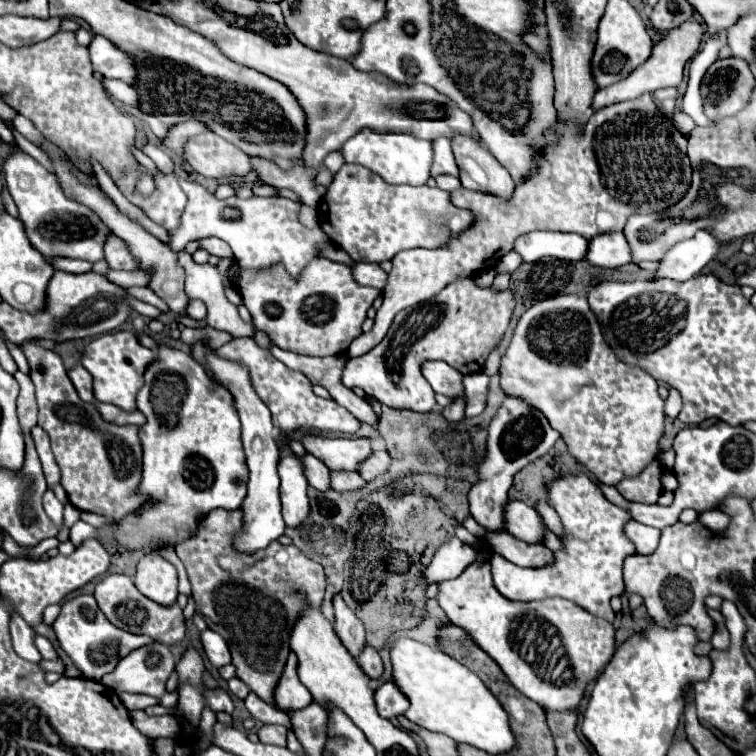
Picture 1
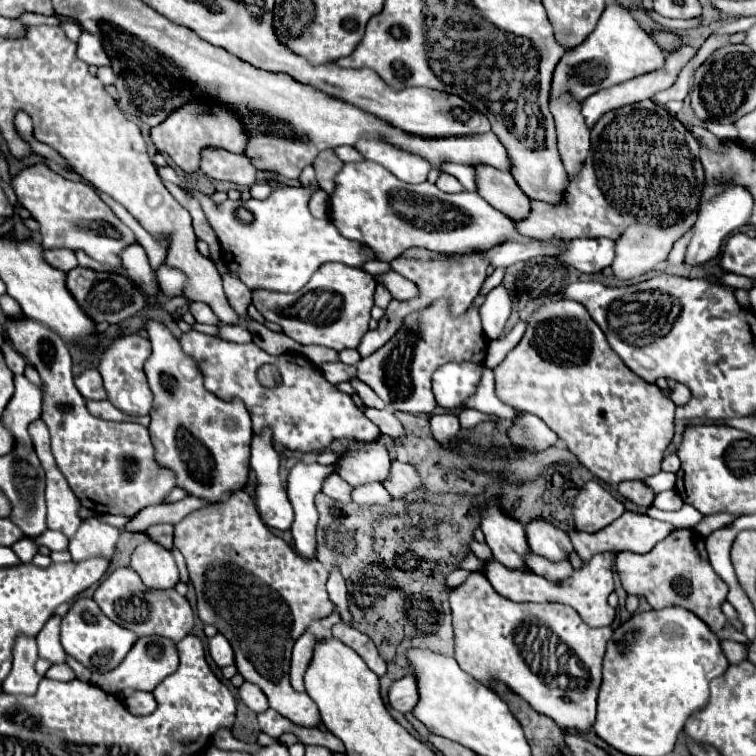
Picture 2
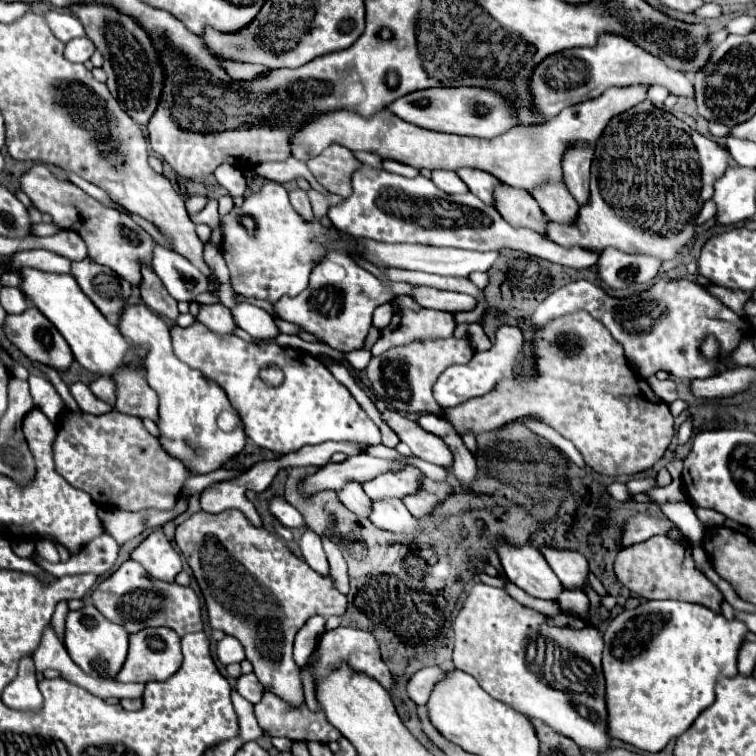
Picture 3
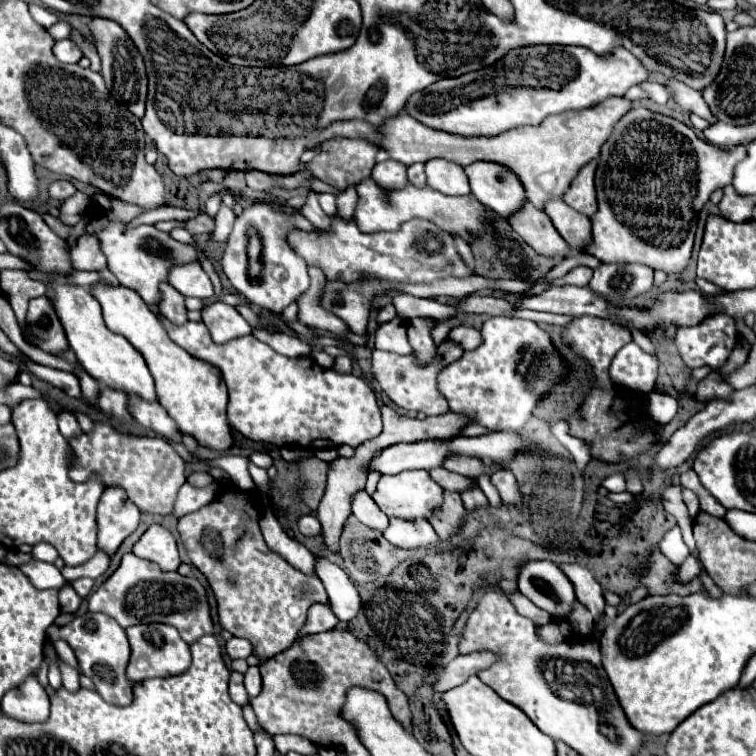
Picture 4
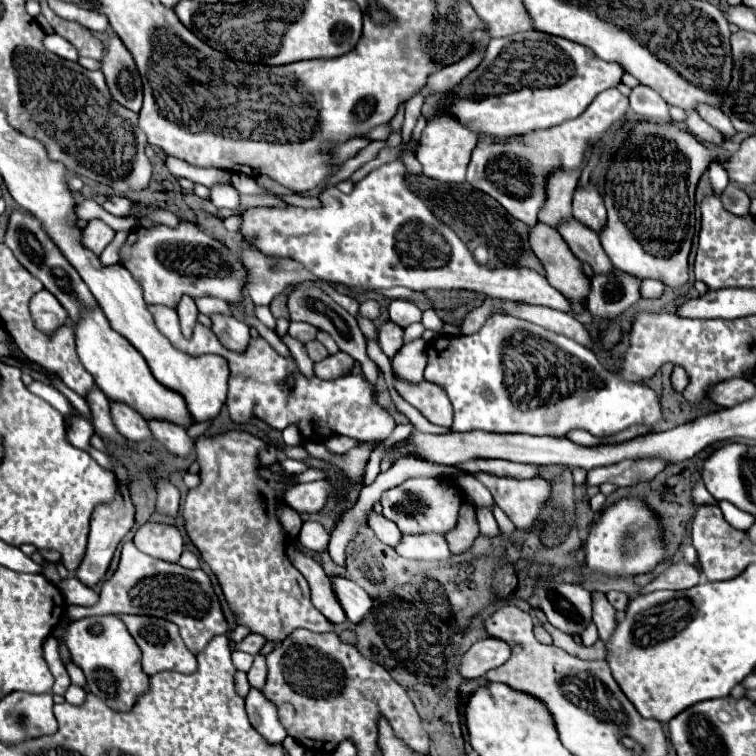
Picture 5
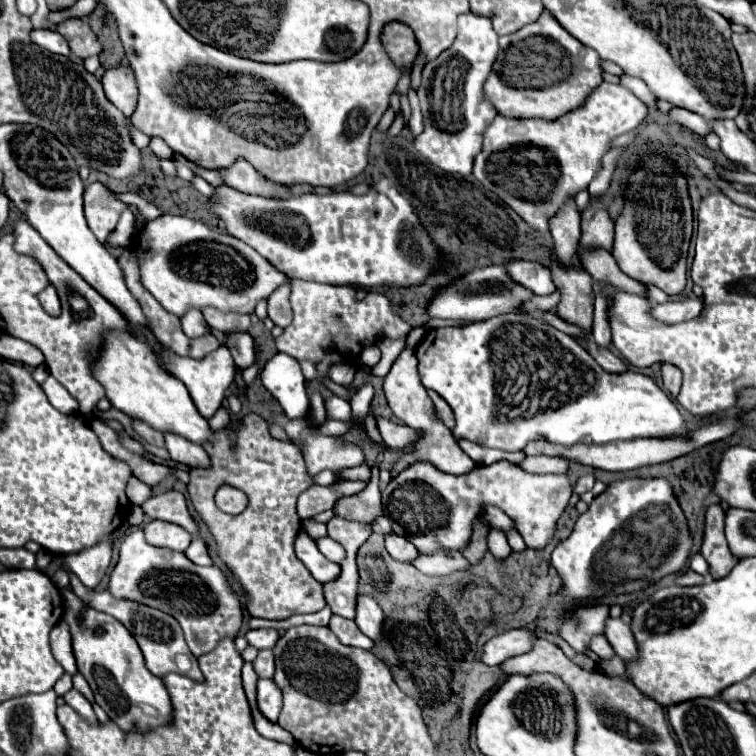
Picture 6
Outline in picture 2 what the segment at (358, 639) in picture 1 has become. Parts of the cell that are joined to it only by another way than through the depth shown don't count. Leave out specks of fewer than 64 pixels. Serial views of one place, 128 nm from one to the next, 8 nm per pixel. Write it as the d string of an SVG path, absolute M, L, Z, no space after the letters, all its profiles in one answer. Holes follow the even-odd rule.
M338 568L330 570L330 578L328 578L328 594L330 600L338 606L340 610L340 618L344 624L352 624L352 614L348 612L348 592L346 592L346 582L340 574Z

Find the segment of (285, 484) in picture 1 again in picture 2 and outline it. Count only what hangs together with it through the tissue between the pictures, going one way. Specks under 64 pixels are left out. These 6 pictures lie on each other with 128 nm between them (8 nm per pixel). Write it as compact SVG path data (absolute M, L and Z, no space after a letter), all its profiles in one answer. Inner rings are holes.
M298 462L288 472L286 490L294 508L294 522L290 530L292 530L296 550L306 558L314 558L314 552L316 552L318 512L314 506L314 496L316 492L322 490L324 476L332 472L334 472L334 466L322 466L316 462L312 464Z

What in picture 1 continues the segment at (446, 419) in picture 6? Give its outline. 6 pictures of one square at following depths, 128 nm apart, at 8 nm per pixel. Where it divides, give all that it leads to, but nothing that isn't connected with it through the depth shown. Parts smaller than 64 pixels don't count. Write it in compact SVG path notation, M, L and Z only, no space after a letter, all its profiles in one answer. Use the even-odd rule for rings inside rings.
M456 280L430 300L398 312L378 346L346 362L344 384L348 388L362 388L368 396L392 408L430 412L436 400L430 384L420 376L420 364L424 360L444 360L463 375L482 372L488 354L502 340L512 312L514 294L510 288L484 288L474 280Z

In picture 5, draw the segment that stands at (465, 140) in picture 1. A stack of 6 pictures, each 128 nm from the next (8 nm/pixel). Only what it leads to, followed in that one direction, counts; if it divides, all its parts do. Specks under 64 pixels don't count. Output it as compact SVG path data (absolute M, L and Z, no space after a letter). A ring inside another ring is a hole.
M534 224L530 226L530 248L532 252L540 258L540 262L544 264L544 270L546 270L546 278L548 282L564 292L564 296L568 296L572 302L574 302L574 312L582 312L582 302L588 298L588 288L590 288L590 278L586 278L582 274L582 266L580 266L580 260L570 252L568 244L564 242L564 238L558 234L556 228L548 226L548 224Z

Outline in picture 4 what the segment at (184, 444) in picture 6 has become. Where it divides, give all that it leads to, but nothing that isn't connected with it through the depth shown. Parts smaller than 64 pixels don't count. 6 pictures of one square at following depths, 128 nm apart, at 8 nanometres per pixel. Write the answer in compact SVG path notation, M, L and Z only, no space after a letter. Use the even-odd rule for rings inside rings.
M136 394L128 396L128 412L132 412L132 416L144 424L148 430L152 430L154 434L160 434L162 438L180 442L182 434L176 428L174 420L168 416L168 412L158 404L158 402L148 402Z

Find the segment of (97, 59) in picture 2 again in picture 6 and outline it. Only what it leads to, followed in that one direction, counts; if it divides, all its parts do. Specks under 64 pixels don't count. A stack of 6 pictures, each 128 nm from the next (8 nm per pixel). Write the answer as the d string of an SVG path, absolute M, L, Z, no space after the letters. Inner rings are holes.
M34 30L32 32L32 40L44 48L44 50L50 50L52 54L62 54L62 56L68 56L70 54L70 46L68 42L64 40L64 36L60 36L58 32L54 30Z

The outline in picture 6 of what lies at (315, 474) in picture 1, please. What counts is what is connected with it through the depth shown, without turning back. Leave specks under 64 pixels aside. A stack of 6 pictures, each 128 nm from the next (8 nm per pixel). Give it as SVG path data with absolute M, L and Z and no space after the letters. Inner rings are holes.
M390 532L390 534L386 534L384 536L386 538L386 550L388 550L388 554L392 556L392 558L396 558L396 560L400 560L400 562L408 562L410 564L410 560L412 558L416 558L416 548L410 544L410 540L408 538L404 538L404 536L398 536L398 534L394 534L394 532Z

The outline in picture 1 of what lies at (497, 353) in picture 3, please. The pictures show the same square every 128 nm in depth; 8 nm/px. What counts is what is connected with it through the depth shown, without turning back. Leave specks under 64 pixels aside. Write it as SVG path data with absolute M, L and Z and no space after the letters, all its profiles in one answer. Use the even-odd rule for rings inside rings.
M432 360L422 362L422 376L430 382L434 392L438 394L444 394L444 396L464 394L462 374L444 362L432 362Z

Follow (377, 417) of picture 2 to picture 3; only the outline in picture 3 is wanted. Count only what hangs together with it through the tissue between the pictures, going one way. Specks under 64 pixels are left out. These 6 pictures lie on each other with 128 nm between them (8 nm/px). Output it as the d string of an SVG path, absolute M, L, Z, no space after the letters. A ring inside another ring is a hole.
M384 410L382 420L398 434L400 442L404 442L412 450L414 456L428 460L428 462L434 462L438 466L450 468L452 454L448 452L448 446L438 436L424 432L418 422L412 422L394 410Z

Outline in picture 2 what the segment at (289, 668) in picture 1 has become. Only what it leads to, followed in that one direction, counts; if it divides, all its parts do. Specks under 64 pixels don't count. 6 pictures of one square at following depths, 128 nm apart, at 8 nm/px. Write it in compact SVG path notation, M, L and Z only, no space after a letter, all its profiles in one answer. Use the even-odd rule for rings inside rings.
M304 632L294 644L292 664L290 664L290 684L296 692L304 692L304 680L302 678L304 678L304 672L310 664L314 644L316 644L316 636L312 632Z

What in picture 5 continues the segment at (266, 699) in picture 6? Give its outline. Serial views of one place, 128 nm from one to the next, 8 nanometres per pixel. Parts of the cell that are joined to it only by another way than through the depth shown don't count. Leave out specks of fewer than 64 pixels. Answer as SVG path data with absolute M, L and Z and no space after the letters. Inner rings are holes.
M250 690L246 696L246 714L252 724L252 728L268 742L268 744L282 744L286 738L284 728L280 728L280 722L276 720L276 708L264 700L264 694L260 690Z

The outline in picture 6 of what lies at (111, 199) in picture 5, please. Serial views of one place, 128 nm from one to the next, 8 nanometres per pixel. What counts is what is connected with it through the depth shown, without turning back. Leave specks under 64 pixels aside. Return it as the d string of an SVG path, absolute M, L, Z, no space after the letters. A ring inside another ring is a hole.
M124 210L120 214L120 220L118 220L118 226L116 226L116 232L112 232L112 236L108 238L108 244L106 246L126 246L132 242L132 238L136 236L136 230L134 230L134 214L132 210Z

